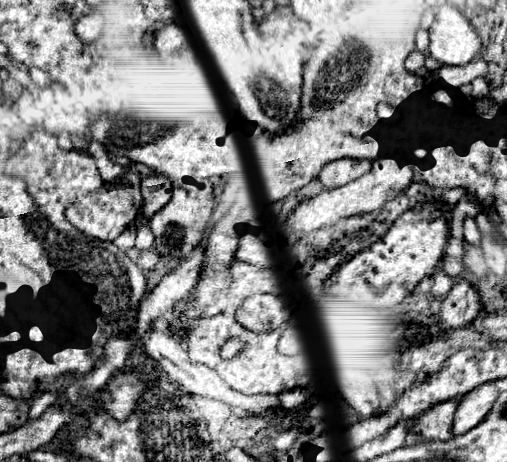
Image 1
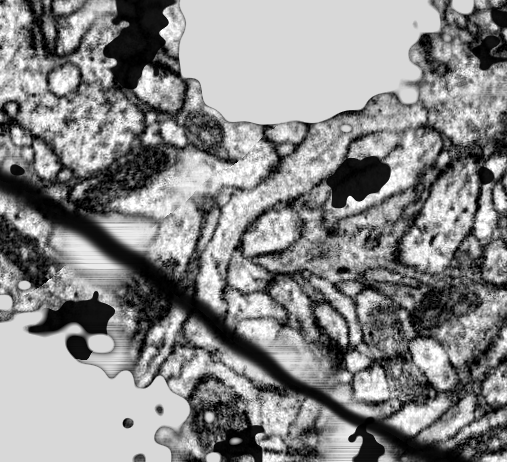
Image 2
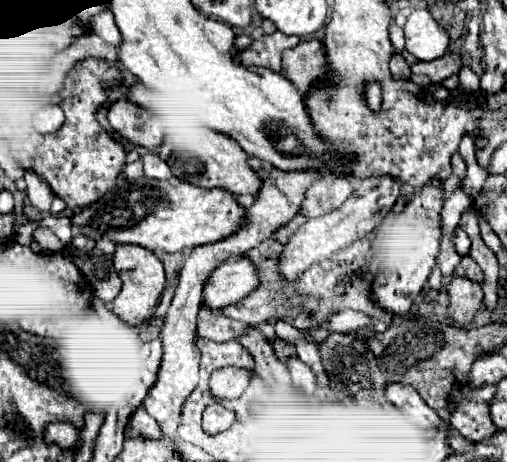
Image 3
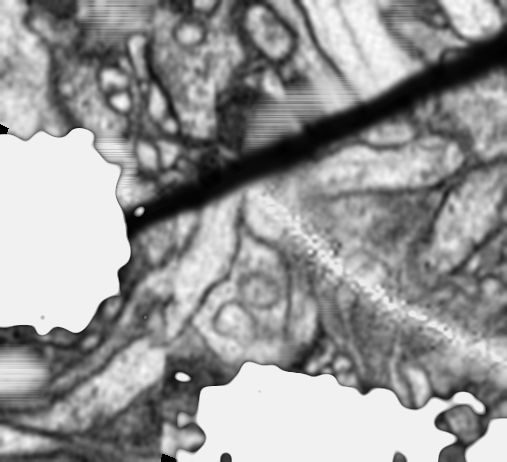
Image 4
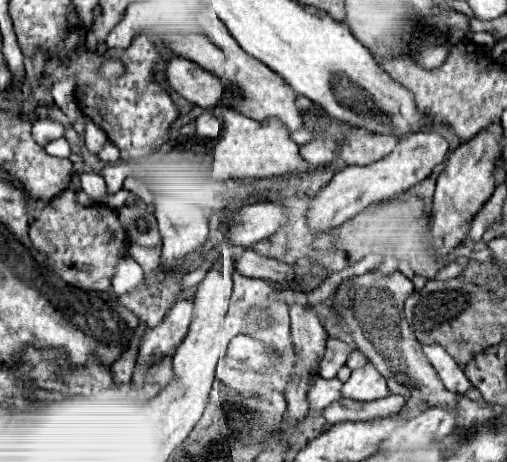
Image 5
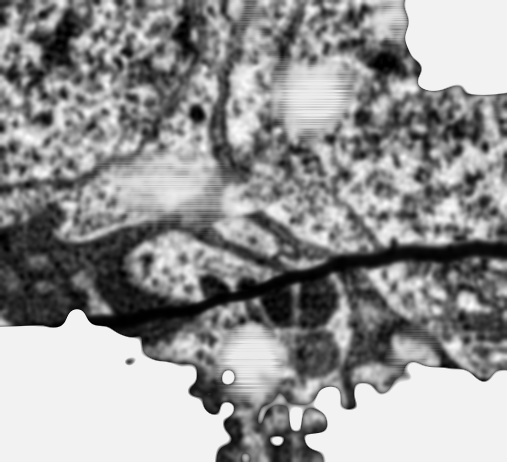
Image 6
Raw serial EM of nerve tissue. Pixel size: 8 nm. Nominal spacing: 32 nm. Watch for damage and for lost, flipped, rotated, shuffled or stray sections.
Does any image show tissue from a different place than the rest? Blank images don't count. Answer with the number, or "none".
6

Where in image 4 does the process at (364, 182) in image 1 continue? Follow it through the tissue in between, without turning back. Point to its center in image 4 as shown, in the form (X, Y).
(361, 166)

